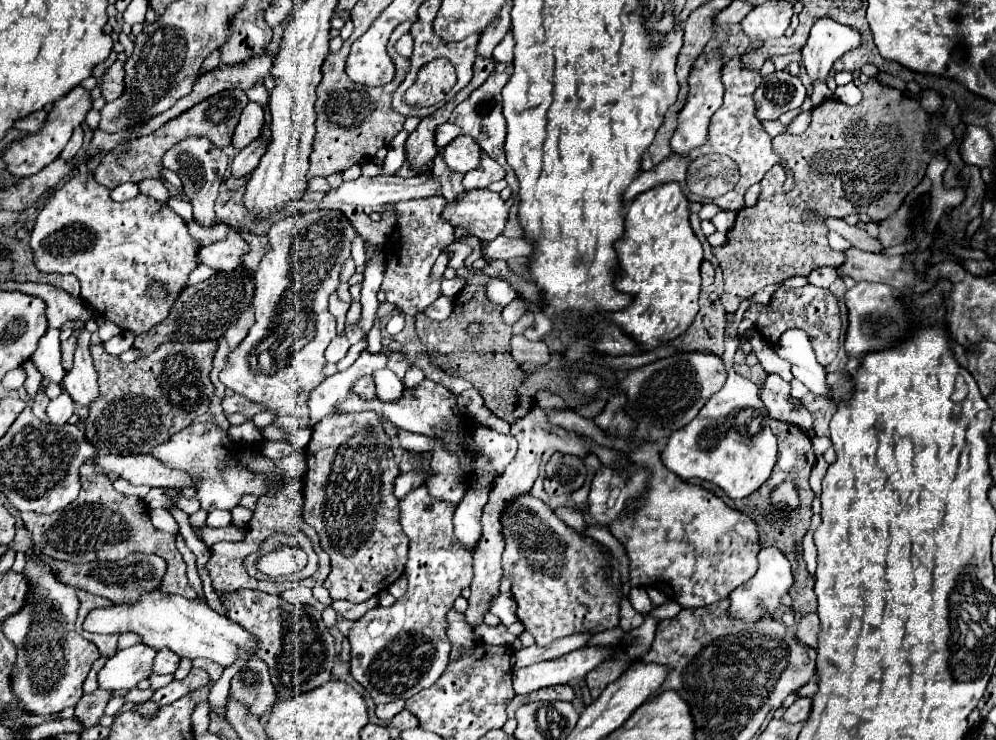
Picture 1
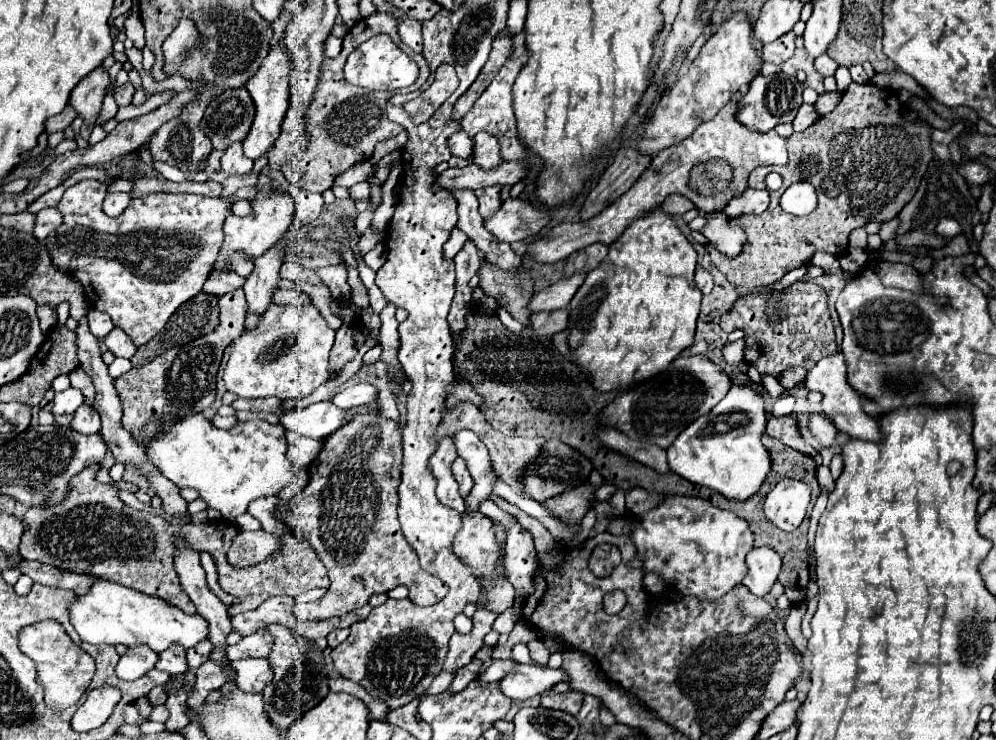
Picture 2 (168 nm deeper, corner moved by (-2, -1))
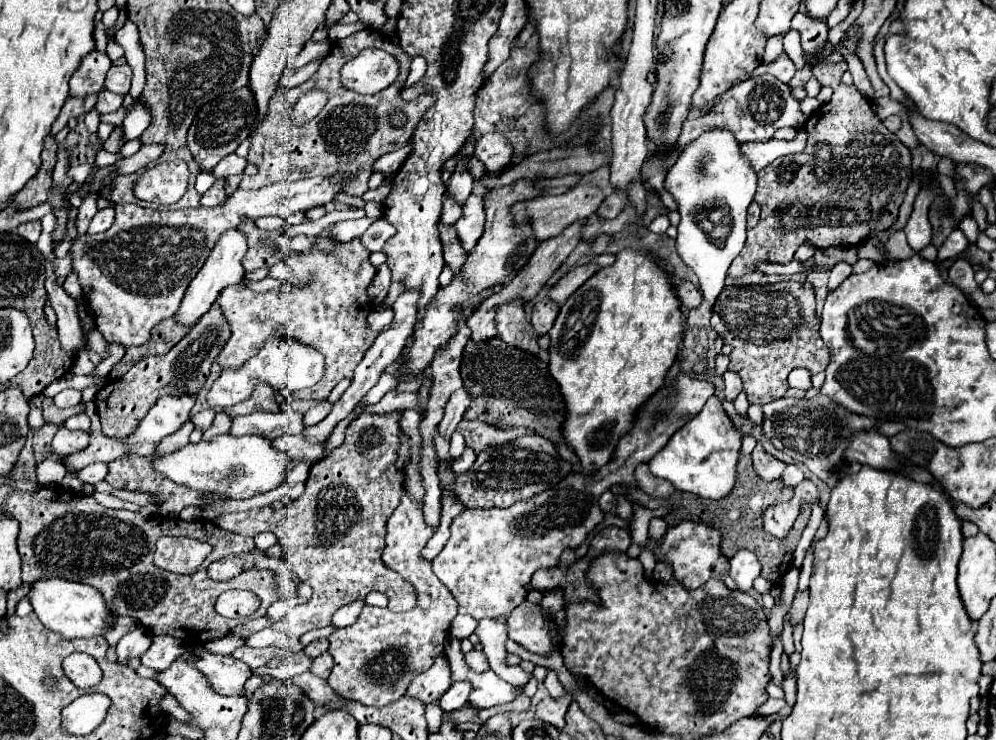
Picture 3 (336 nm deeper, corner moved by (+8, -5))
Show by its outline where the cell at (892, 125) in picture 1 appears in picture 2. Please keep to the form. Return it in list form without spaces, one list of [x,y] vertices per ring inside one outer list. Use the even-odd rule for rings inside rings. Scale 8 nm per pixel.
[[[850,82],[848,90],[844,92],[840,104],[826,116],[818,118],[812,126],[808,126],[802,134],[794,132],[786,138],[788,146],[788,166],[786,168],[756,168],[750,174],[750,188],[764,188],[764,178],[768,172],[778,172],[784,178],[784,184],[780,190],[770,192],[770,206],[760,216],[744,214],[740,218],[732,218],[736,226],[744,226],[748,242],[744,244],[744,250],[736,258],[724,258],[720,250],[712,250],[708,246],[708,252],[712,256],[712,264],[736,286],[738,298],[744,298],[750,294],[752,288],[772,284],[780,280],[786,272],[810,264],[814,252],[824,250],[836,258],[842,256],[842,252],[848,248],[848,236],[854,228],[864,226],[866,222],[884,222],[892,220],[902,206],[914,196],[916,186],[920,184],[920,178],[924,176],[928,162],[934,156],[932,150],[932,126],[924,120],[908,122],[904,118],[904,106],[898,100],[898,94],[892,94],[884,88],[876,88],[872,84],[856,84]],[[794,182],[810,182],[816,188],[818,194],[818,206],[808,216],[794,216],[780,208],[780,196],[782,192],[794,184]]]

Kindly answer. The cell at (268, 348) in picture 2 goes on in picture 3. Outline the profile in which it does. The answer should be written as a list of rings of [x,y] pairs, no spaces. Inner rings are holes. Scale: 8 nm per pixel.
[[[272,336],[266,340],[264,348],[254,358],[250,358],[242,368],[222,370],[220,378],[212,384],[210,392],[206,394],[206,400],[208,400],[210,408],[222,410],[226,406],[234,406],[238,402],[248,400],[258,382],[266,382],[276,390],[280,390],[280,388],[304,390],[304,388],[318,384],[322,380],[322,376],[324,376],[324,358],[320,352],[316,352],[312,346],[302,346],[296,340]]]

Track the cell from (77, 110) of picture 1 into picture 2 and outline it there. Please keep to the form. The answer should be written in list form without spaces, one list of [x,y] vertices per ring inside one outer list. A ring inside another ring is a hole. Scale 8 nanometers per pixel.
[[[96,68],[80,82],[80,86],[76,86],[76,90],[72,90],[70,106],[78,112],[84,124],[94,124],[98,120],[102,110],[102,98],[106,96],[108,84],[110,84],[108,72],[102,68]]]

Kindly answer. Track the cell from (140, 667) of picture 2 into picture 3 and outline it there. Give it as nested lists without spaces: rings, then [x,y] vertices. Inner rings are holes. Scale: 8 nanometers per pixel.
[[[136,628],[128,634],[124,634],[116,646],[118,662],[126,664],[128,658],[134,658],[134,656],[140,658],[148,650],[150,642],[152,642],[152,634],[146,628]]]

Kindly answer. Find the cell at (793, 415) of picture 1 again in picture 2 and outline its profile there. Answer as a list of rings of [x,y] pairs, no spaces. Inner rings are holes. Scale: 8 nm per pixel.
[[[768,414],[768,426],[766,426],[766,434],[770,436],[776,436],[780,438],[786,446],[802,452],[802,454],[808,454],[808,456],[814,456],[816,450],[808,446],[808,442],[804,440],[800,428],[798,428],[798,420],[794,416],[774,416],[774,414]]]

